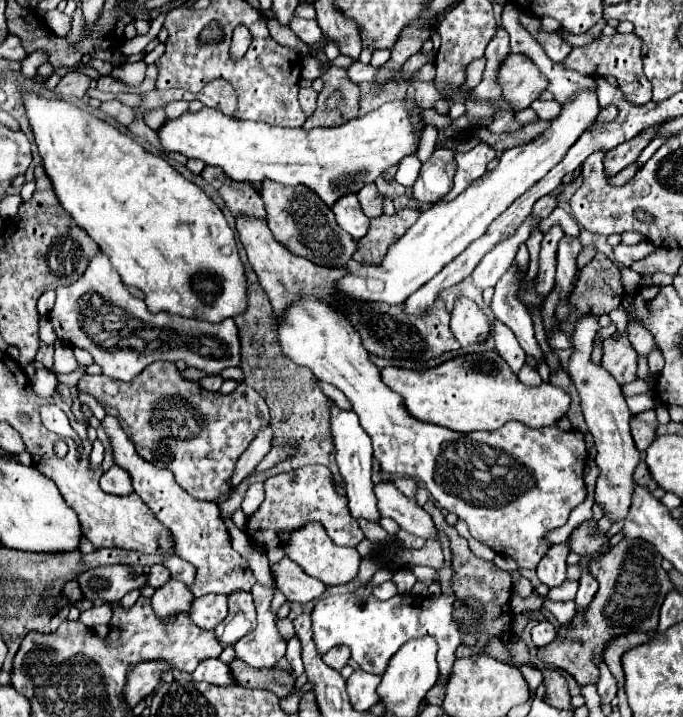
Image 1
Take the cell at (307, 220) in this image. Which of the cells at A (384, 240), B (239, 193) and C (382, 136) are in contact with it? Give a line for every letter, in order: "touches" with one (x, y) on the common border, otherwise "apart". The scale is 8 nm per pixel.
A: touches (355, 250)
B: touches (264, 207)
C: touches (302, 185)

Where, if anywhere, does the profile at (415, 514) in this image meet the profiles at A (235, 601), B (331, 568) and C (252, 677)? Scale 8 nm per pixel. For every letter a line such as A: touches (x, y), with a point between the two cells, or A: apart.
A: apart
B: apart
C: apart

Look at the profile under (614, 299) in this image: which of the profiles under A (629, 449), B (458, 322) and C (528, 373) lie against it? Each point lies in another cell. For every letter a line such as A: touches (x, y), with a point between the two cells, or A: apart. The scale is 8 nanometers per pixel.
A: touches (586, 314)
B: apart
C: apart

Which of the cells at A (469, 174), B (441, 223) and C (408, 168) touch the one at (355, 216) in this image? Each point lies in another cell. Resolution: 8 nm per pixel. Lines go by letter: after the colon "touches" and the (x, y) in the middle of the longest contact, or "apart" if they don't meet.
A: apart
B: apart
C: apart

